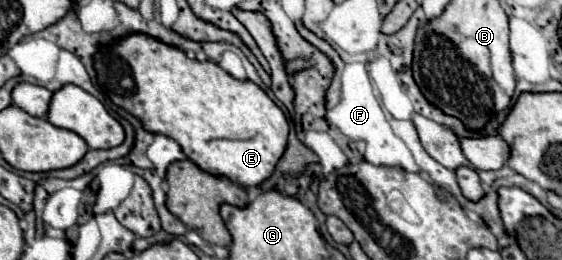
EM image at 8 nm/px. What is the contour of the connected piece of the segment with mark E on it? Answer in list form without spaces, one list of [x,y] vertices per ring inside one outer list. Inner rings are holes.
[[[128,34],[108,46],[98,44],[98,52],[94,54],[94,70],[100,90],[116,106],[136,116],[148,132],[164,134],[176,140],[182,152],[202,170],[226,176],[244,188],[264,182],[272,174],[278,158],[286,148],[290,126],[282,110],[268,98],[268,94],[260,86],[250,80],[238,80],[230,76],[212,60],[190,60],[178,46],[154,40],[154,36]]]

